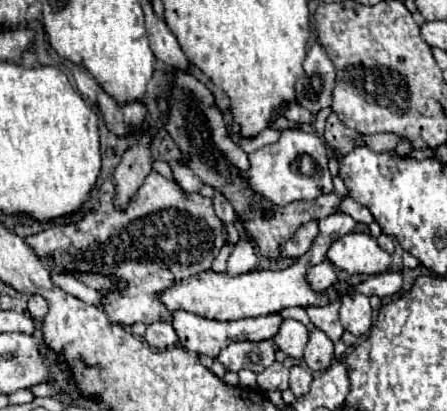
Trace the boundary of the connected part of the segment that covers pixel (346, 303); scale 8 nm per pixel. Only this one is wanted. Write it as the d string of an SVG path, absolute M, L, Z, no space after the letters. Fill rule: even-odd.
M348 294L342 298L340 308L340 324L354 336L362 336L370 330L372 324L372 308L370 300L364 294Z

